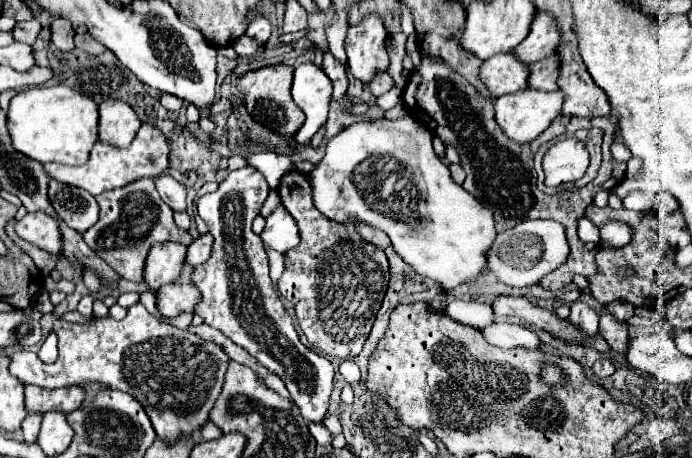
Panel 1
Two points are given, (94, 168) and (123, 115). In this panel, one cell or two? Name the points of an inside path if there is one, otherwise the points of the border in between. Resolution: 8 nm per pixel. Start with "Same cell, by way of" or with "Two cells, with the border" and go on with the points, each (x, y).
Two cells, with the border (98, 142), (106, 143), (113, 147), (128, 147), (133, 142), (142, 124)

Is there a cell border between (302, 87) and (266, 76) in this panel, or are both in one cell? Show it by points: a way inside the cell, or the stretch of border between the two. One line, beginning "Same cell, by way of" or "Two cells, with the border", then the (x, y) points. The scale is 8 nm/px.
Two cells, with the border (291, 139), (303, 126), (306, 119), (305, 113), (293, 101), (291, 95), (294, 67)

